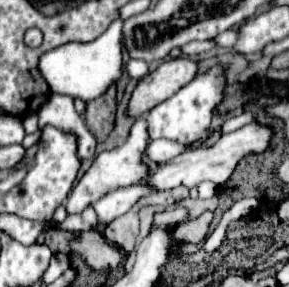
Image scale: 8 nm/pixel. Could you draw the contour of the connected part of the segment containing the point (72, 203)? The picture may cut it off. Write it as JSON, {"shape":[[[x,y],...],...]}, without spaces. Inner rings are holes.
{"shape":[[[138,118],[132,124],[126,142],[120,148],[104,150],[104,152],[100,152],[94,158],[94,162],[88,168],[88,172],[80,178],[80,182],[68,194],[68,200],[64,204],[66,206],[66,212],[68,214],[78,214],[86,206],[90,206],[98,198],[102,198],[108,190],[116,190],[116,188],[124,188],[124,186],[130,186],[130,184],[138,184],[142,178],[146,178],[148,176],[148,168],[144,168],[144,164],[142,164],[142,154],[144,154],[148,142],[150,142],[150,138],[148,138],[148,124],[146,124],[144,118]]]}

